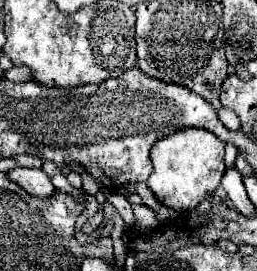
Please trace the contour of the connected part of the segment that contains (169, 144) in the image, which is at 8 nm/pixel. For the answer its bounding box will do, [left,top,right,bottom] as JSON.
[148,128,224,210]

